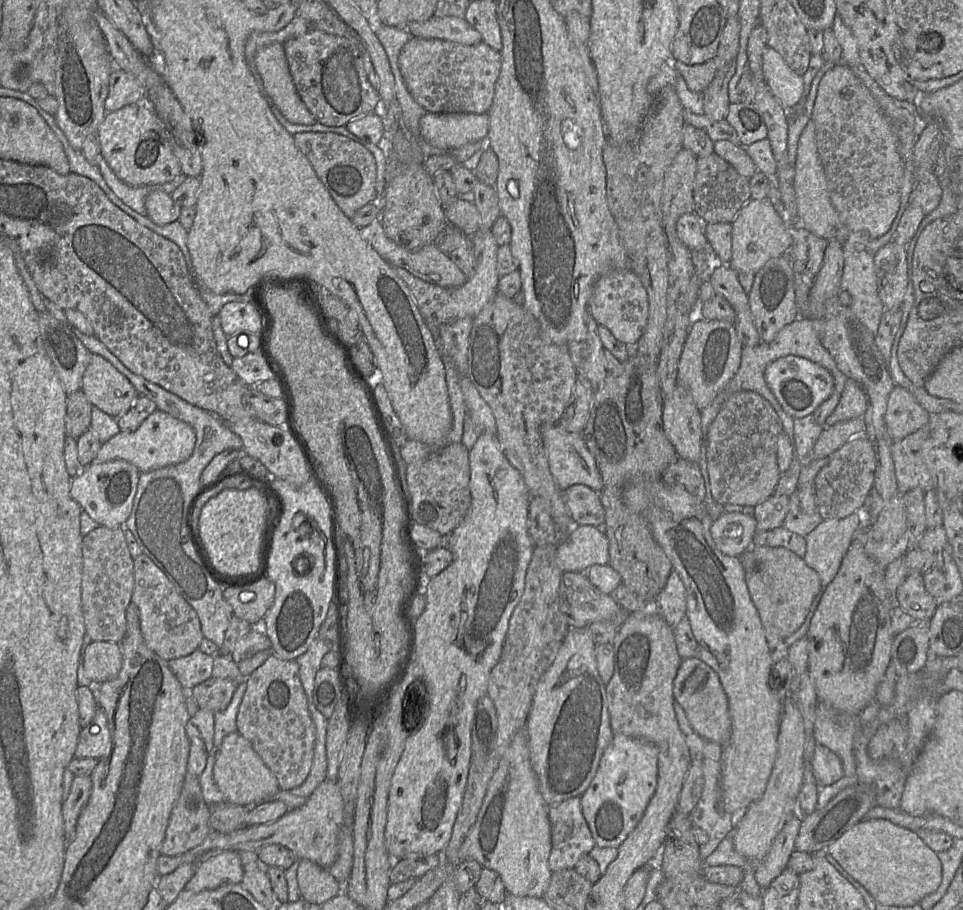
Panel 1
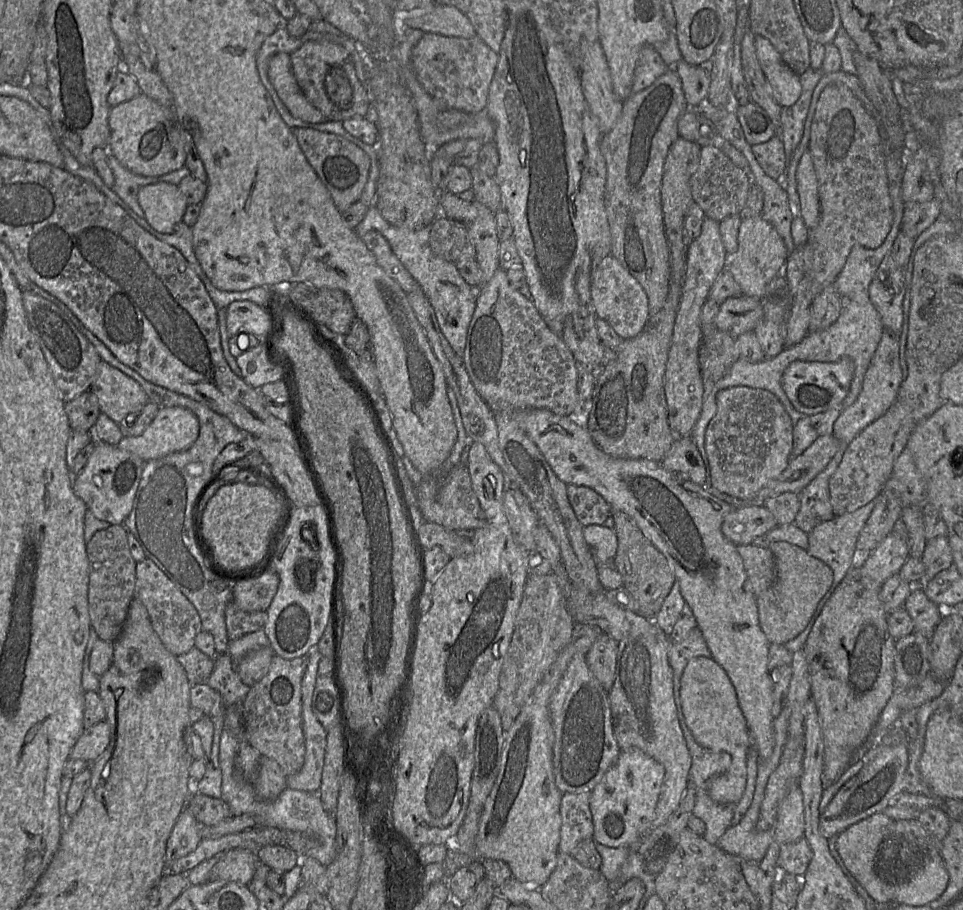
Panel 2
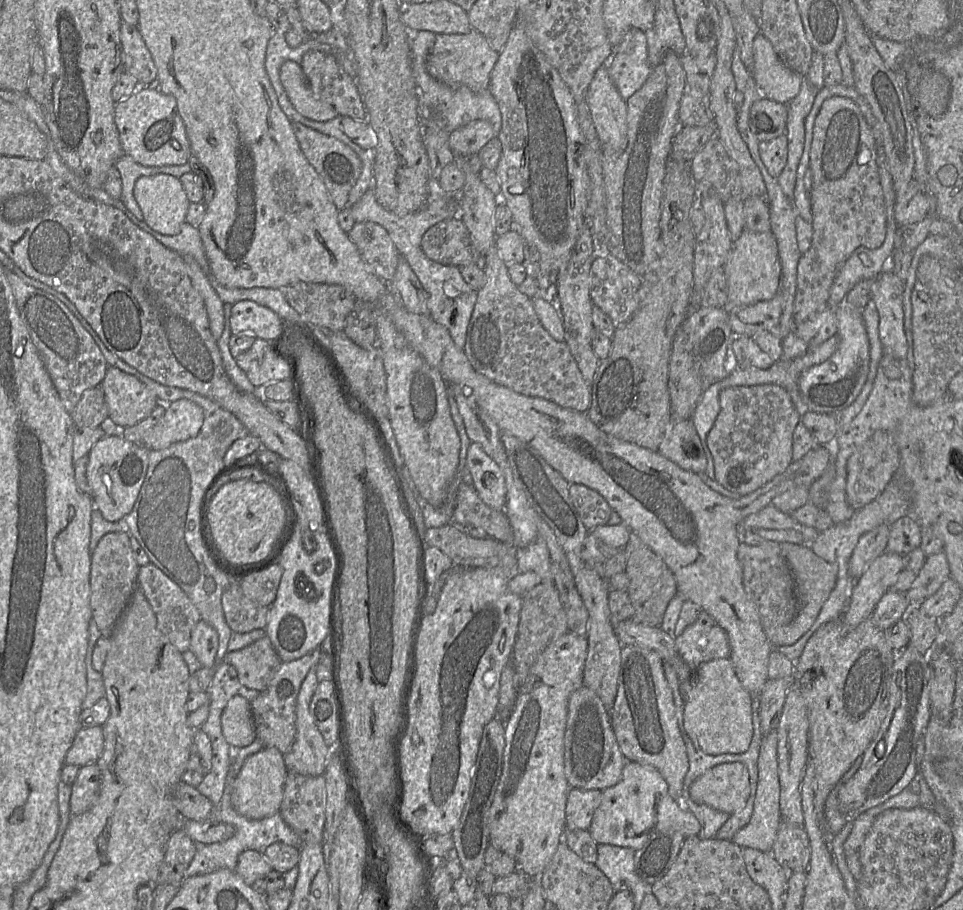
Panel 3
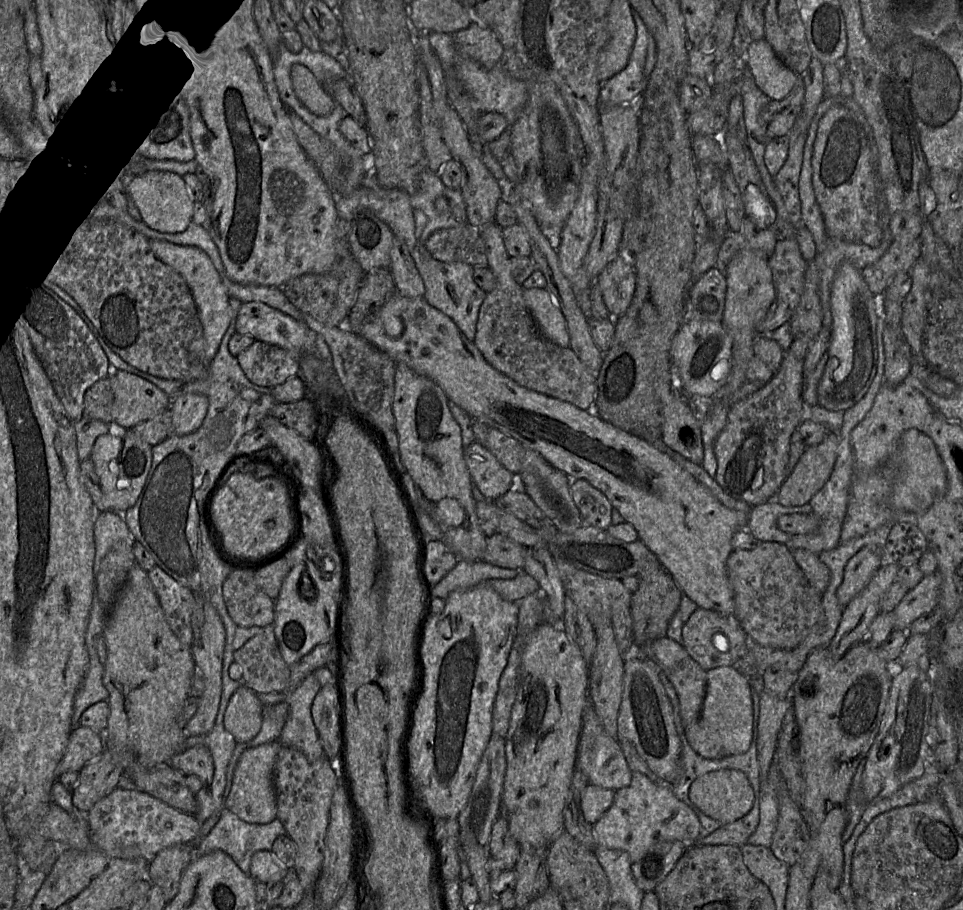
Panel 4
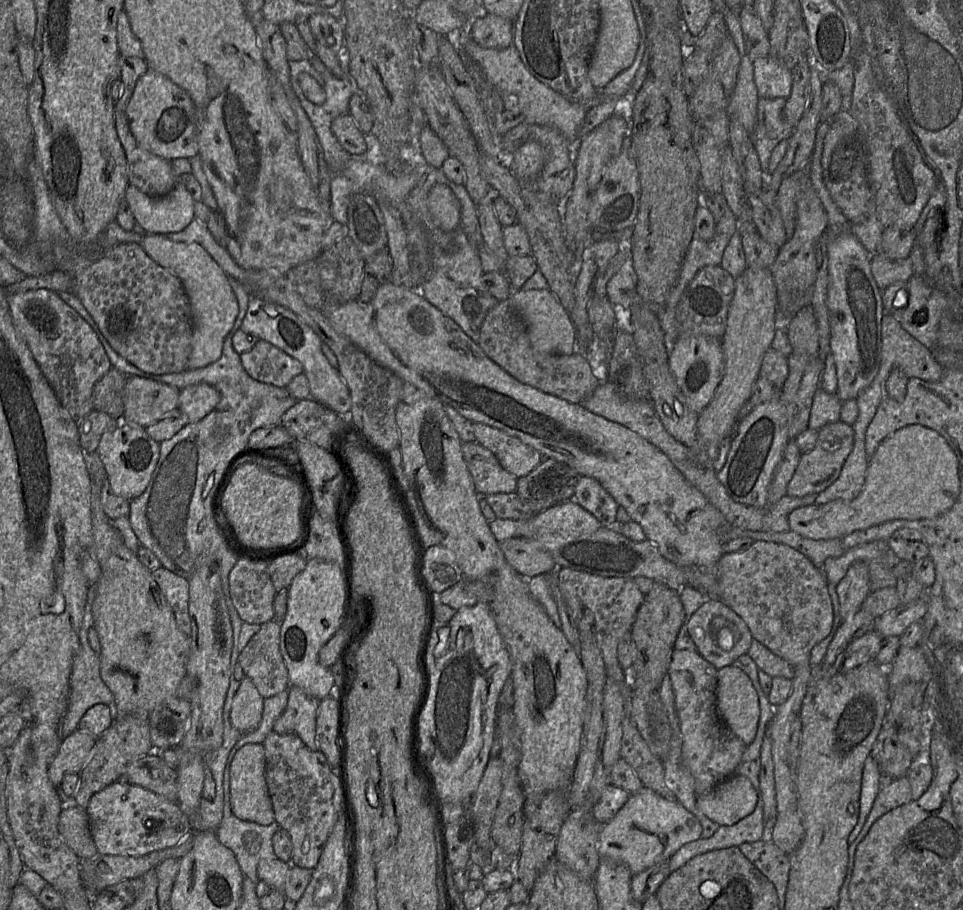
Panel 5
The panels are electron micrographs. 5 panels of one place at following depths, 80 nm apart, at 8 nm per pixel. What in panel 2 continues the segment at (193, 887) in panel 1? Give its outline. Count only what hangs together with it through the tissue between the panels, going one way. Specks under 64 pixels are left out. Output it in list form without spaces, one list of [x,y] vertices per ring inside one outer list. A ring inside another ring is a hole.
[[[233,849],[219,856],[211,870],[211,880],[235,882],[249,885],[254,877],[259,859],[256,852],[247,849]]]

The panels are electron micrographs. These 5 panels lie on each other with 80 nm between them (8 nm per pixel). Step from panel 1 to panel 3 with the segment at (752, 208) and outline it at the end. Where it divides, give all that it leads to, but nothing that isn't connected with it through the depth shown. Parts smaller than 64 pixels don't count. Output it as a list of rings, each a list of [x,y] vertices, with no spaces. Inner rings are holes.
[[[742,231],[740,238],[732,245],[731,253],[722,269],[728,286],[726,312],[758,302],[772,300],[781,276],[781,262],[776,240],[771,232]]]

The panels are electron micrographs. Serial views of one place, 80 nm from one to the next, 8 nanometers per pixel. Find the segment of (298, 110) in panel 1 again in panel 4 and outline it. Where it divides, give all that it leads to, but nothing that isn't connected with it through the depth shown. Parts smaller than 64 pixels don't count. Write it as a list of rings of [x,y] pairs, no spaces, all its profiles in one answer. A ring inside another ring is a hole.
[[[294,64],[290,70],[294,92],[300,102],[313,114],[327,116],[335,108],[335,101],[312,72],[301,64]]]

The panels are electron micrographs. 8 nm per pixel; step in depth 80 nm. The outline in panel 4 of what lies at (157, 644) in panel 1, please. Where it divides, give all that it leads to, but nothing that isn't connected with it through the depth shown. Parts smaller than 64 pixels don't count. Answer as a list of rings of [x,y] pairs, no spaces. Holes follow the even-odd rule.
[[[157,565],[149,570],[147,575],[169,627],[183,645],[190,647],[191,615],[195,608],[195,595]]]

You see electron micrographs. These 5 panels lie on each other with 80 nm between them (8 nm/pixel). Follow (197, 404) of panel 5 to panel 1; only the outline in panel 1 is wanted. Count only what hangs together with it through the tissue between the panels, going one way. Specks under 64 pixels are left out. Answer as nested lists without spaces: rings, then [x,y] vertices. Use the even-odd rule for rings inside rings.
[[[156,409],[136,430],[120,431],[102,443],[91,464],[122,459],[133,464],[141,473],[144,473],[186,461],[194,450],[195,442],[196,434],[189,424]]]

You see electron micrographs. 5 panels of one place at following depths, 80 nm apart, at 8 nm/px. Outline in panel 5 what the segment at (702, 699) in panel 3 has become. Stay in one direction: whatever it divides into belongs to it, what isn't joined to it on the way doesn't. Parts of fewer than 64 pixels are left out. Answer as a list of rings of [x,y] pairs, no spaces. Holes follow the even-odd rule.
[[[726,666],[718,670],[716,712],[723,725],[747,747],[752,744],[760,718],[759,698],[741,669]]]

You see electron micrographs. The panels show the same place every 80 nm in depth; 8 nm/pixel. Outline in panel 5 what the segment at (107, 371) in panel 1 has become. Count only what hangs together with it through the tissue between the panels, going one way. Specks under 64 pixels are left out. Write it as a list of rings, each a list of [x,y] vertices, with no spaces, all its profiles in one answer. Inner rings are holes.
[[[126,376],[122,422],[147,427],[178,409],[179,389],[148,378]]]

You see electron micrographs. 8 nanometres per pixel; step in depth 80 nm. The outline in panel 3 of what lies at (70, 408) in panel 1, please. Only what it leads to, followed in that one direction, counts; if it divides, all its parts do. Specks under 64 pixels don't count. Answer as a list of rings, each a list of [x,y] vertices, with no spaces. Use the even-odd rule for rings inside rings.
[[[96,386],[84,391],[70,415],[75,425],[100,426],[108,417],[108,408],[102,388]]]

